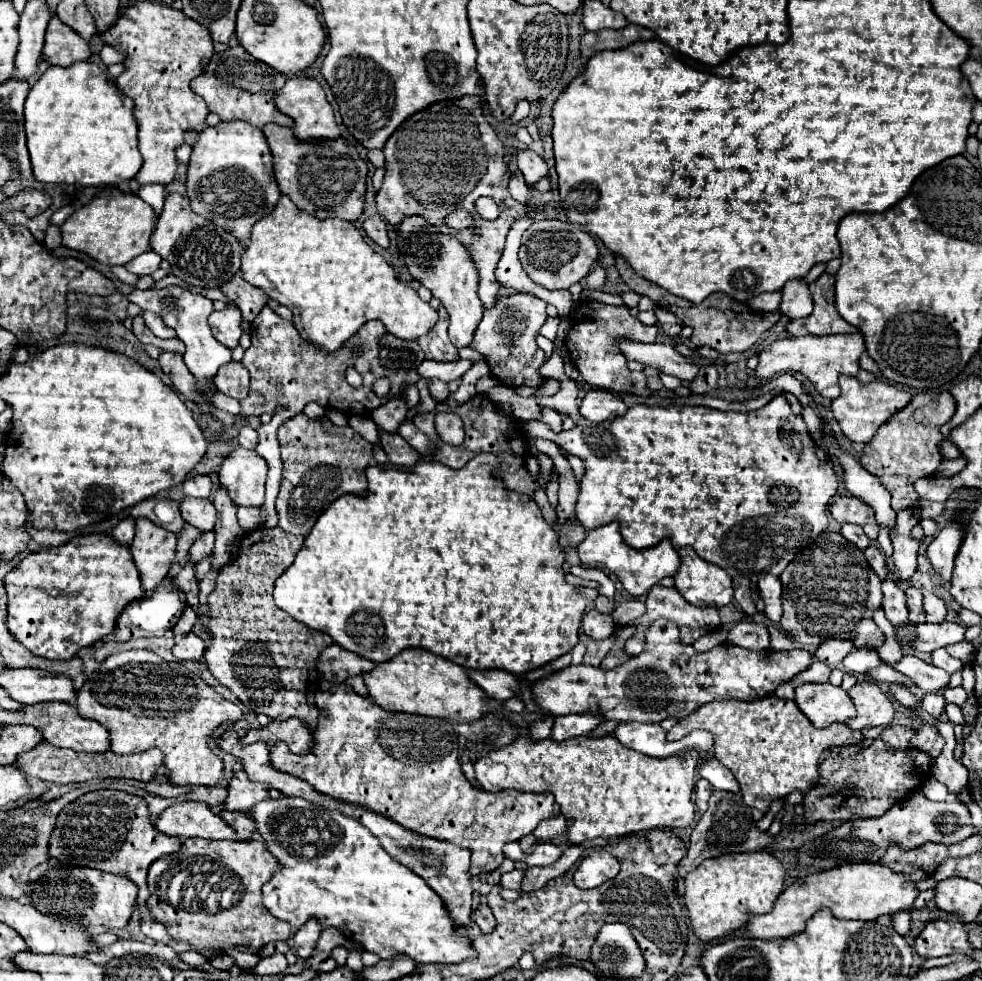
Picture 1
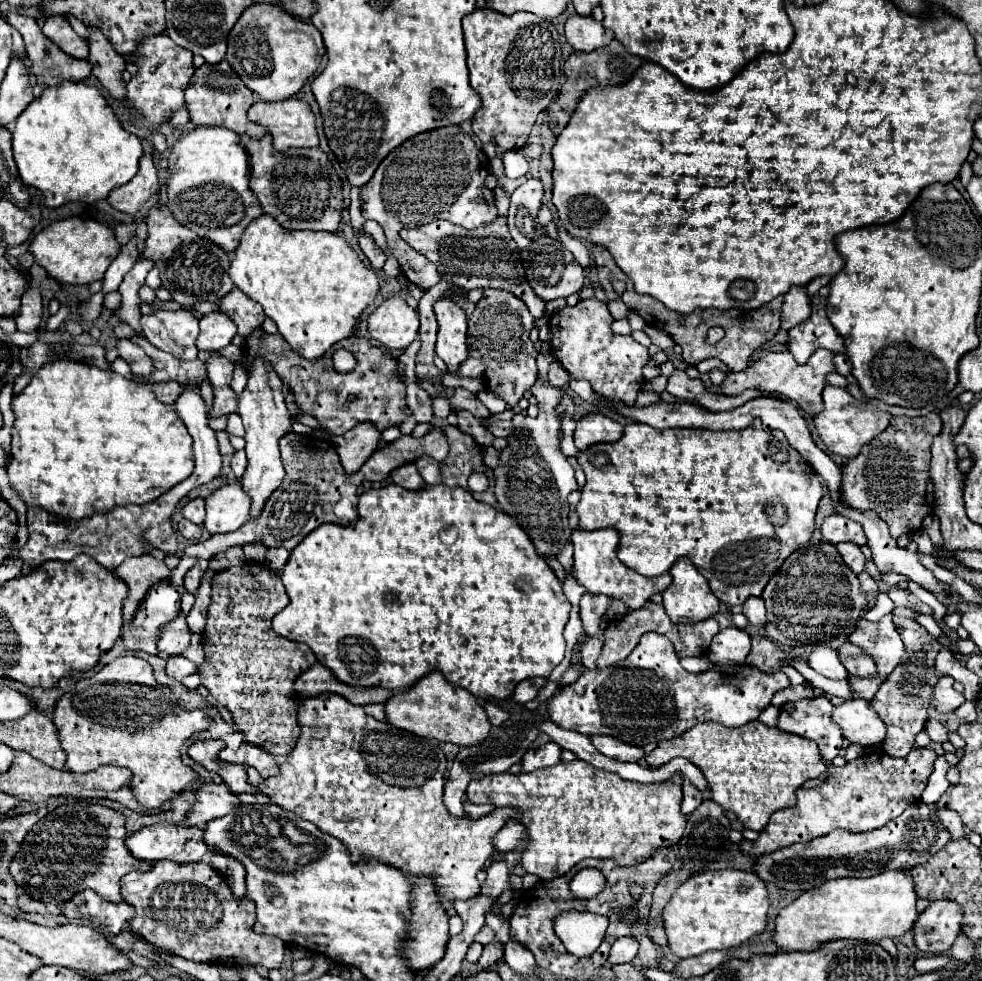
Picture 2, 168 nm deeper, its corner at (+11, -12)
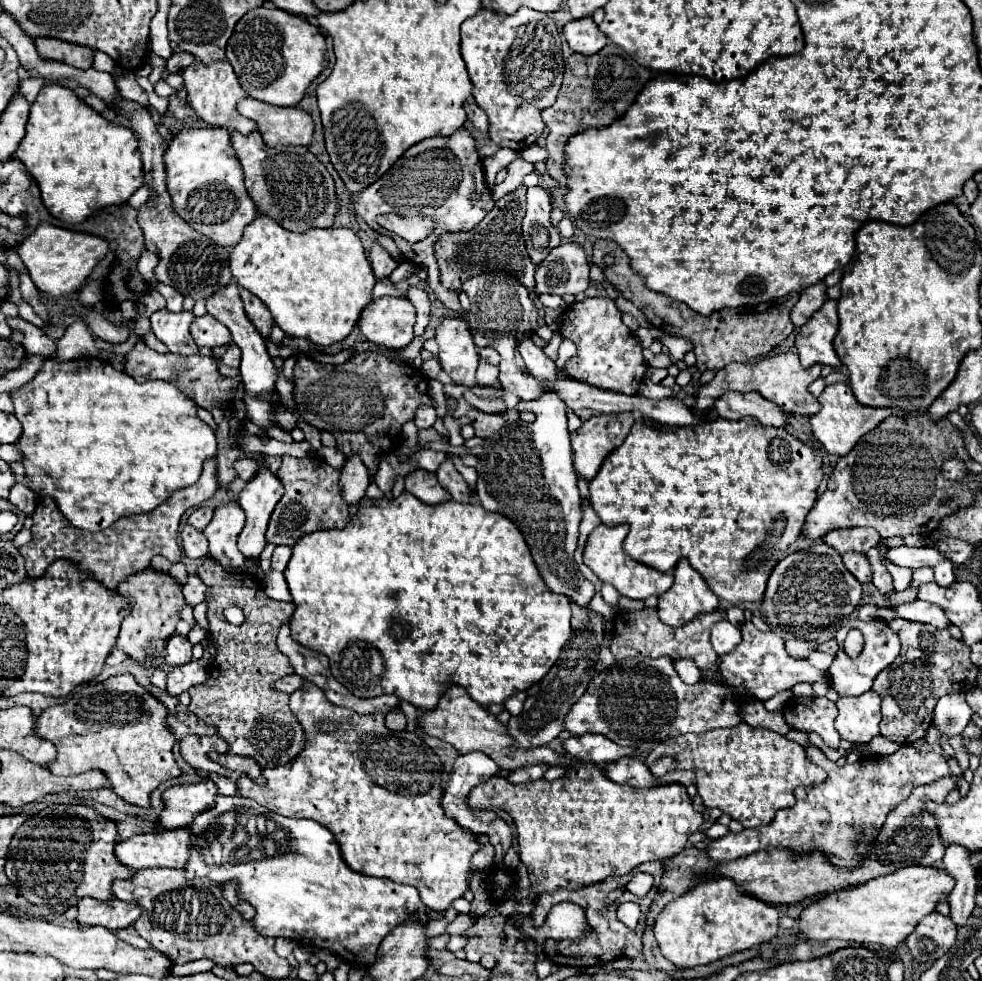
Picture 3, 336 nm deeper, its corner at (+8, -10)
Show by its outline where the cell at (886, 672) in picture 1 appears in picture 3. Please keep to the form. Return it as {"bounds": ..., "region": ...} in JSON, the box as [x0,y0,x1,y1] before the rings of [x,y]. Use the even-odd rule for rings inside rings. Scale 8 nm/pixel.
{"bounds":[721,621,829,701],"region":[[[745,621],[741,625],[741,633],[743,633],[743,641],[739,649],[735,649],[735,653],[727,653],[727,657],[721,657],[721,675],[739,693],[747,693],[765,701],[773,697],[775,693],[791,689],[795,683],[801,683],[801,681],[807,681],[811,685],[817,681],[829,681],[829,677],[817,671],[807,659],[795,659],[787,655],[785,641],[777,633],[773,631],[763,633],[755,629],[751,621]]]}

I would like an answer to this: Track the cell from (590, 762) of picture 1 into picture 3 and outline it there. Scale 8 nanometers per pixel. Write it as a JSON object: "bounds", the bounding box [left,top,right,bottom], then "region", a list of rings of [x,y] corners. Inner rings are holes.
{"bounds":[467,757,703,893],"region":[[[569,757],[569,761],[573,767],[569,767],[567,775],[561,779],[537,779],[531,783],[515,785],[505,777],[495,775],[491,781],[471,789],[467,797],[467,803],[473,809],[503,809],[511,815],[517,827],[519,857],[527,869],[531,869],[531,873],[539,873],[533,875],[531,881],[535,893],[551,893],[557,887],[579,889],[581,885],[603,881],[609,875],[627,875],[641,863],[673,857],[687,847],[687,837],[699,831],[703,825],[703,815],[693,811],[687,789],[681,783],[635,789],[629,785],[613,783],[607,773],[591,761],[585,763],[573,757]]]}

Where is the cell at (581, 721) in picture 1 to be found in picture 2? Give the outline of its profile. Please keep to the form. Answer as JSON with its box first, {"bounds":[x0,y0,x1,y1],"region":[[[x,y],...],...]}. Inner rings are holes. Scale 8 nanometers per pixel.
{"bounds":[522,743,560,773],"region":[[[546,743],[540,747],[532,747],[522,759],[522,773],[530,773],[542,767],[552,767],[560,763],[560,747],[556,743]]]}

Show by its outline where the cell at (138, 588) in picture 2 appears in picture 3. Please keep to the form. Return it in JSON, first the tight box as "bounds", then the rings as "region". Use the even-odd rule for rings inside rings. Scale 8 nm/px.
{"bounds":[117,567,185,667],"region":[[[147,567],[139,573],[129,575],[125,581],[117,585],[117,591],[131,601],[131,613],[123,619],[121,633],[117,639],[117,647],[123,649],[129,657],[137,659],[145,667],[161,667],[163,661],[163,641],[175,633],[175,625],[179,621],[179,611],[185,603],[181,585],[163,571]]]}

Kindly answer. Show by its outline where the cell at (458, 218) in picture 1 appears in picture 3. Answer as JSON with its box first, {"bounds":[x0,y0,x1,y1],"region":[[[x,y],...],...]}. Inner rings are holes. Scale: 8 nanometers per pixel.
{"bounds":[435,187,535,293],"region":[[[519,187],[517,191],[505,195],[495,203],[495,207],[487,213],[487,217],[471,231],[457,231],[457,233],[443,233],[435,241],[435,257],[441,271],[441,285],[453,291],[459,291],[461,285],[471,279],[479,277],[481,273],[493,273],[493,271],[505,271],[511,277],[519,279],[523,287],[529,289],[529,293],[535,291],[535,265],[531,263],[525,241],[521,235],[521,221],[525,213],[525,189]]]}

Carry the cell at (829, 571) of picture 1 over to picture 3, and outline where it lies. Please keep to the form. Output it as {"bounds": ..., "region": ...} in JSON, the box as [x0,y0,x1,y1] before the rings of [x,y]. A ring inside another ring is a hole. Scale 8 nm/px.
{"bounds":[761,543,863,637],"region":[[[819,543],[805,551],[789,553],[777,563],[767,581],[761,615],[773,631],[805,637],[853,615],[861,603],[861,595],[863,585],[851,575],[849,569],[845,569],[841,553],[831,549],[831,545]]]}

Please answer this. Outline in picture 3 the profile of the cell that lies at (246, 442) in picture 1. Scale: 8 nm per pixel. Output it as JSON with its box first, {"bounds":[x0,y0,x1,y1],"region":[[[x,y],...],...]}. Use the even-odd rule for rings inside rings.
{"bounds":[235,457,257,481],"region":[[[241,457],[235,461],[235,471],[243,481],[249,481],[257,471],[257,461],[251,457]]]}

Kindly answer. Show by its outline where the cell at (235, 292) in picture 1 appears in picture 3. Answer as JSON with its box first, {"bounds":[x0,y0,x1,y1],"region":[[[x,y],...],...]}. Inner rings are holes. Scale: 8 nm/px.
{"bounds":[241,289,273,337],"region":[[[241,289],[241,301],[243,301],[243,309],[245,309],[249,321],[255,325],[255,329],[263,337],[269,337],[271,327],[273,327],[273,317],[271,317],[269,309],[247,289]]]}

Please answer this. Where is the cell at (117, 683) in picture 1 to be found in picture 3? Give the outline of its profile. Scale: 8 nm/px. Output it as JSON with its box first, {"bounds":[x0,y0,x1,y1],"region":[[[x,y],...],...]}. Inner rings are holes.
{"bounds":[37,673,181,807],"region":[[[131,673],[113,675],[103,683],[83,683],[75,689],[73,697],[61,705],[45,709],[37,717],[37,733],[49,739],[57,747],[57,759],[51,763],[51,771],[59,775],[85,773],[89,769],[101,769],[107,773],[113,791],[131,805],[149,807],[149,795],[167,779],[179,777],[181,769],[173,757],[175,733],[167,725],[169,709],[143,685],[135,681]]]}

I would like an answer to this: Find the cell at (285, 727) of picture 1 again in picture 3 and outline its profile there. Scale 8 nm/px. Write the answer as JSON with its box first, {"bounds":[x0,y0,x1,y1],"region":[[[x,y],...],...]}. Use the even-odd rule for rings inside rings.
{"bounds":[211,753,261,779],"region":[[[211,753],[211,759],[225,765],[229,771],[235,773],[245,773],[251,779],[261,777],[261,765],[257,765],[257,761],[253,761],[251,757],[239,757],[235,753]]]}

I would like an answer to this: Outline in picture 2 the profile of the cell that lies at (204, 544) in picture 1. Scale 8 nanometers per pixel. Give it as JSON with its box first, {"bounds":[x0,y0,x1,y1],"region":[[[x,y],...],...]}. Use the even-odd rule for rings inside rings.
{"bounds":[184,565,204,593],"region":[[[194,565],[188,573],[186,573],[186,577],[184,577],[184,587],[186,587],[186,591],[188,593],[196,593],[196,589],[200,587],[200,575],[204,575],[204,569],[200,567],[200,565]]]}

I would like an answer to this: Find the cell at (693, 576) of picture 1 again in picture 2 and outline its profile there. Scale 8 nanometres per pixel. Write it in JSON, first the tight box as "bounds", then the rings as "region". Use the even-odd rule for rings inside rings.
{"bounds":[662,559,720,623],"region":[[[680,559],[670,569],[672,585],[662,593],[664,609],[672,623],[698,623],[718,613],[720,601],[708,591],[706,579],[690,559]]]}

